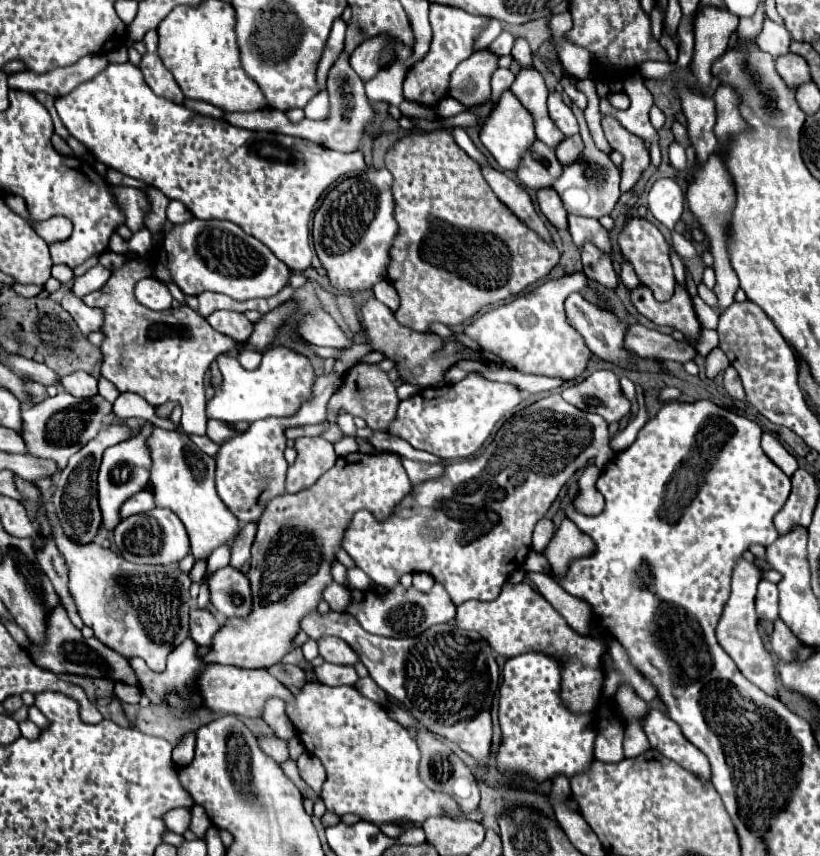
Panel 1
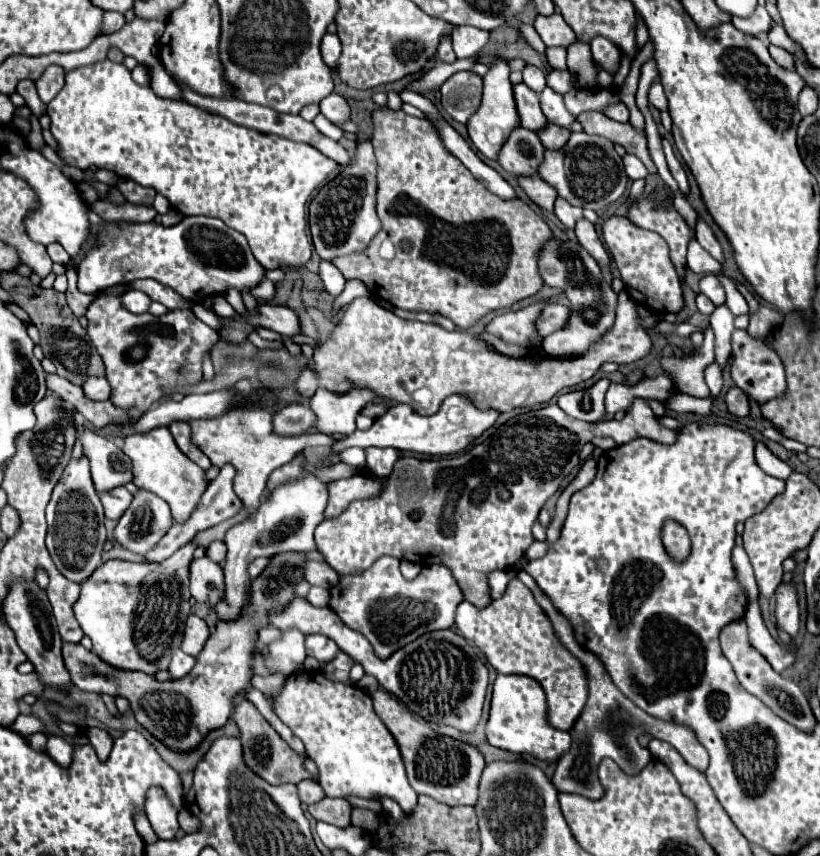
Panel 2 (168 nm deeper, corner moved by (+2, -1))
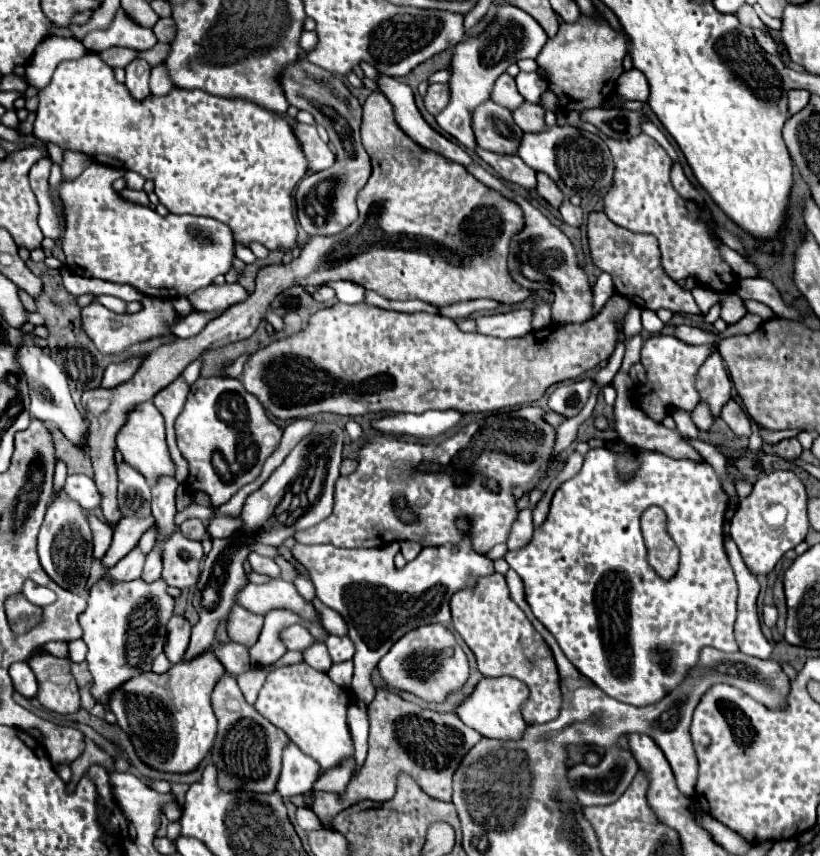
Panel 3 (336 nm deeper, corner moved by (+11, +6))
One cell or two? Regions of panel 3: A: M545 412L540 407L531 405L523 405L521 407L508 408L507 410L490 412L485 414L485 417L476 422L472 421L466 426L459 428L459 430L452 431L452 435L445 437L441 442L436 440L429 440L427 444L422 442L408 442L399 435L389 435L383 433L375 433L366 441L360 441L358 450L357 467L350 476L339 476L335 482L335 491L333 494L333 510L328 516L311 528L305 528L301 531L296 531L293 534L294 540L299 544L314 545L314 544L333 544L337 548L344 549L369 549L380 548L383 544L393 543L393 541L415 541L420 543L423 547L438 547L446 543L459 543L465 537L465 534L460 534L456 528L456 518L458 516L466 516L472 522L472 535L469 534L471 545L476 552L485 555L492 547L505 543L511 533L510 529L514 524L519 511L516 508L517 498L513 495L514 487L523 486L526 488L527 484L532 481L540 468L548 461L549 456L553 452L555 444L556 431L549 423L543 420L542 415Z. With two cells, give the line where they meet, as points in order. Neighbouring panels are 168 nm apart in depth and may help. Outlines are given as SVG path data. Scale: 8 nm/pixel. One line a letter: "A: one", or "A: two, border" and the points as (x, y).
A: one

